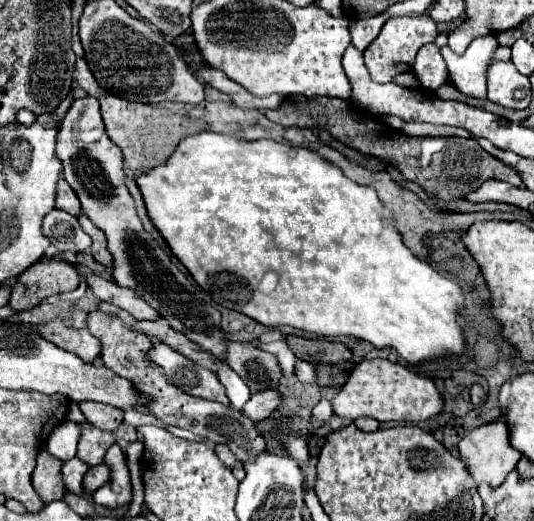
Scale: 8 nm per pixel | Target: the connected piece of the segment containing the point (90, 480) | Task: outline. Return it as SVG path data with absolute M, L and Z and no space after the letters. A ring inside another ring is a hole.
M98 464L94 468L90 468L84 476L84 490L86 492L94 492L100 486L104 486L110 480L110 466L108 464Z

